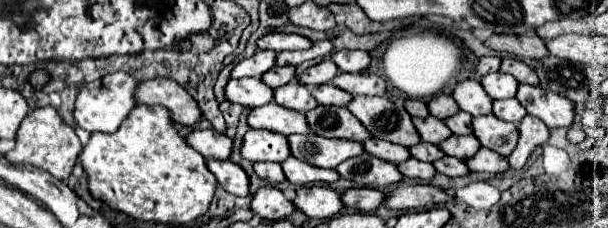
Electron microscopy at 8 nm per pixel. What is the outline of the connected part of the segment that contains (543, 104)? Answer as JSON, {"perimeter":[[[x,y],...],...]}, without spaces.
{"perimeter":[[[520,84],[516,98],[528,110],[528,114],[540,118],[548,128],[572,126],[576,118],[576,106],[570,98],[556,94],[552,90],[542,90],[540,86]]]}

